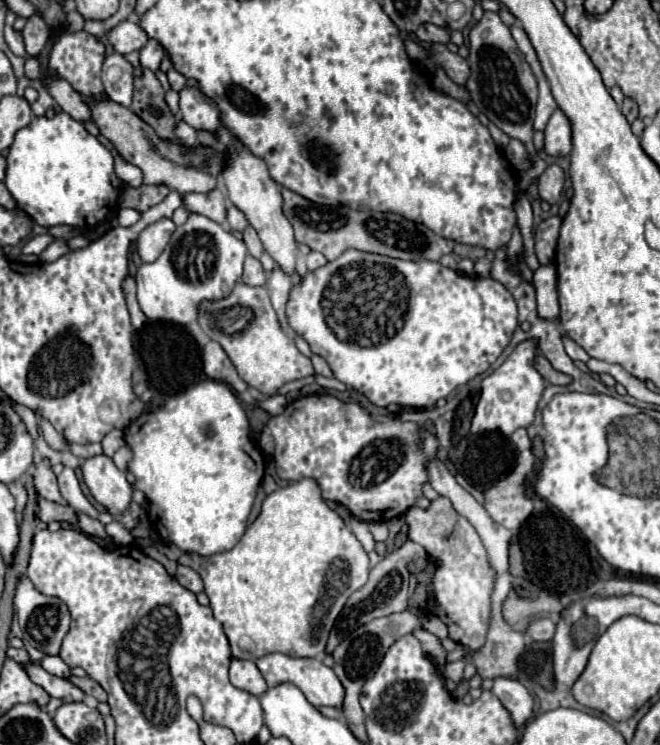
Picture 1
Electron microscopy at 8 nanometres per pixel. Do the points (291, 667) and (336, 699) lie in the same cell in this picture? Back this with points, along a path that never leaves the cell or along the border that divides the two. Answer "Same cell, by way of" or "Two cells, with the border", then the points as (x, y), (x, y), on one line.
Same cell, by way of (332, 701)

